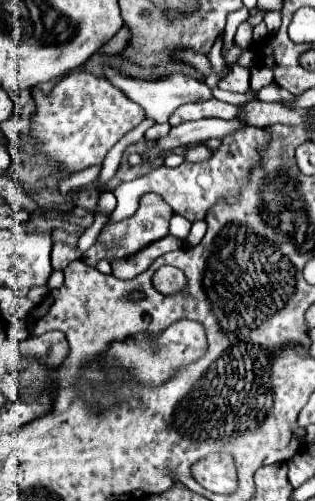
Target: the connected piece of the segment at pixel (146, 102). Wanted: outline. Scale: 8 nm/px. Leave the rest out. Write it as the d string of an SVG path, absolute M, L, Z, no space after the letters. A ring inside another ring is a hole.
M101 63L103 67L103 73L105 77L115 85L119 87L131 101L139 103L145 111L145 115L149 119L153 119L155 123L165 123L169 119L169 115L175 111L175 107L183 105L183 103L195 103L195 101L205 101L205 99L211 99L211 89L203 83L203 81L197 81L195 77L191 75L185 75L185 73L171 73L167 77L161 77L157 81L143 81L143 79L135 79L131 75L125 75L121 73L119 69L113 69L111 65L107 63Z

